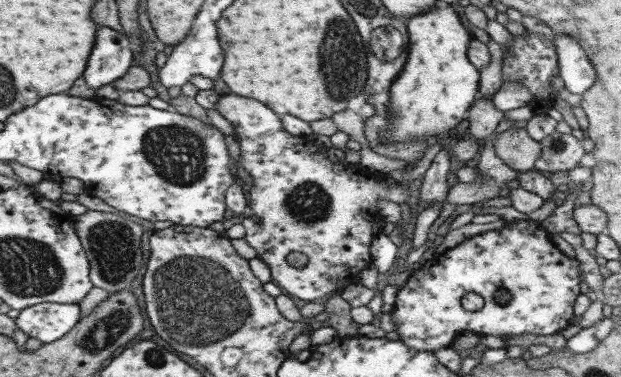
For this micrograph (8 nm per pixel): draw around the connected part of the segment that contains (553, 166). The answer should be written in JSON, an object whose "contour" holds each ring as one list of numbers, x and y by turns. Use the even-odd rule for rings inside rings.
{"contour":[[554,131,539,143,541,144,540,154,534,167,546,172,552,173,578,167,580,158,585,153,581,142,570,133]]}

